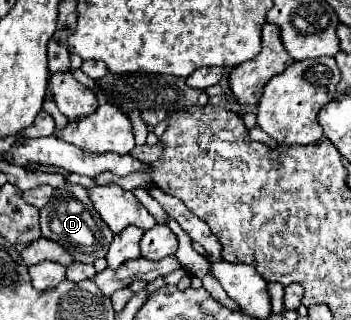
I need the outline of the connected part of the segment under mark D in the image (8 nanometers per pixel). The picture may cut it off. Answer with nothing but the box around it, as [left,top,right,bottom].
[39,184,113,264]

